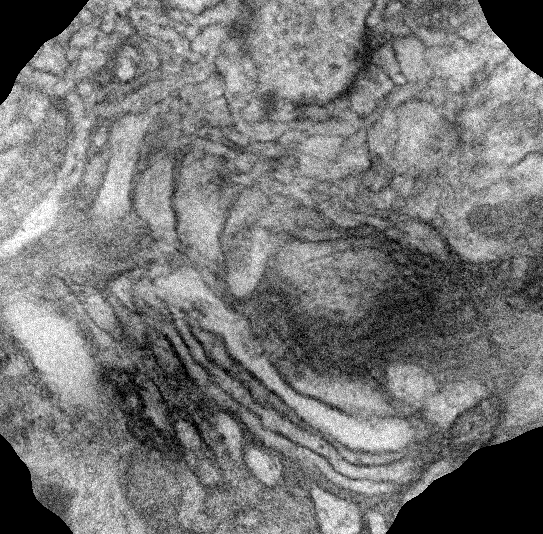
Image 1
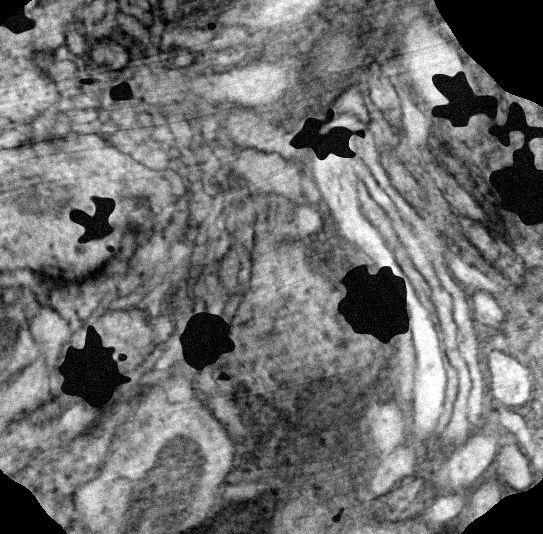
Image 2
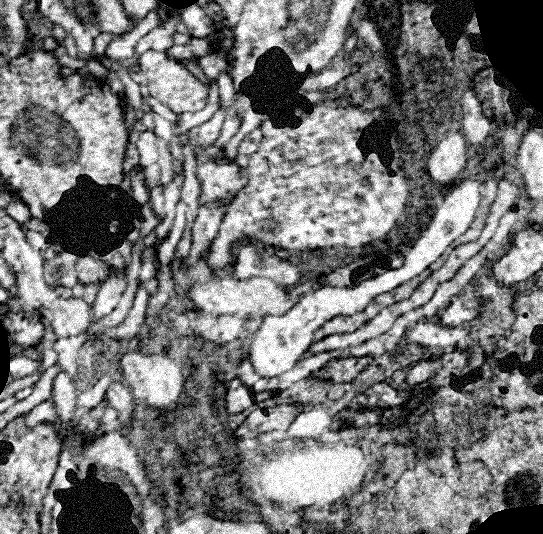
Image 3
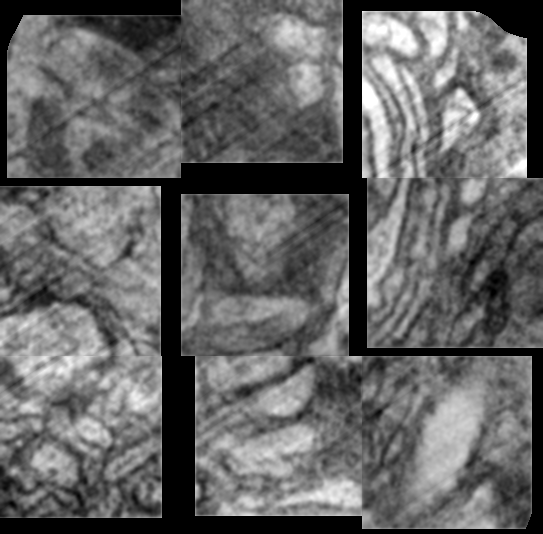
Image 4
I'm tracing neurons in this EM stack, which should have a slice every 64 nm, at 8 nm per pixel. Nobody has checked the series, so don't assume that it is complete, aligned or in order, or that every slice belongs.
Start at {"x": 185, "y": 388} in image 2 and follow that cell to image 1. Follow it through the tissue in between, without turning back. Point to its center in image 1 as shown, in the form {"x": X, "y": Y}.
{"x": 539, "y": 121}

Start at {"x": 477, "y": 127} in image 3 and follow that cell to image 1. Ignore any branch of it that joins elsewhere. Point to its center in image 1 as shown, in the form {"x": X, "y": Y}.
{"x": 444, "y": 407}

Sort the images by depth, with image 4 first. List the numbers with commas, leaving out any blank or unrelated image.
4, 1, 2, 3

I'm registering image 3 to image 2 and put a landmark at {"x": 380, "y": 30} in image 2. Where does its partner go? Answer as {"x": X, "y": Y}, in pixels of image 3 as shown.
{"x": 210, "y": 464}

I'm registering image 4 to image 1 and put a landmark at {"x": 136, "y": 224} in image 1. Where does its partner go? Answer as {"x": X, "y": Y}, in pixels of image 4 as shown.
{"x": 320, "y": 398}

